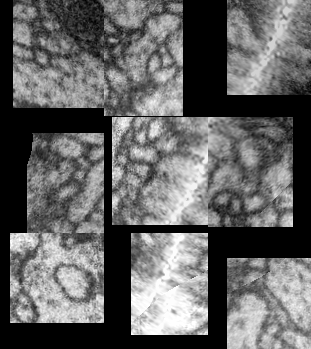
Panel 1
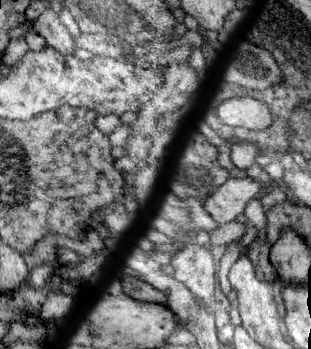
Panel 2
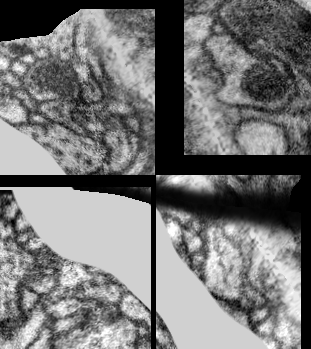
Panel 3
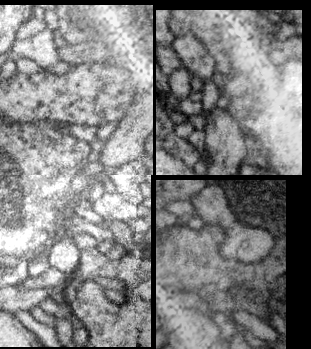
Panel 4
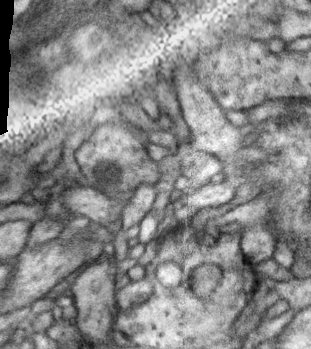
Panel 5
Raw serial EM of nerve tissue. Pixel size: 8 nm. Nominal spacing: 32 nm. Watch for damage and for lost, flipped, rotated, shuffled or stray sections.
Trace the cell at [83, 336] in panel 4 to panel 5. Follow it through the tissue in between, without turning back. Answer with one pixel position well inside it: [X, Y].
[242, 326]

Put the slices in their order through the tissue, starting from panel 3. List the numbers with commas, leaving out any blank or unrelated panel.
3, 2, 4, 5, 1

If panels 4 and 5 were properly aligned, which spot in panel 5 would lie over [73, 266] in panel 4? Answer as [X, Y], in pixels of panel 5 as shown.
[246, 255]

